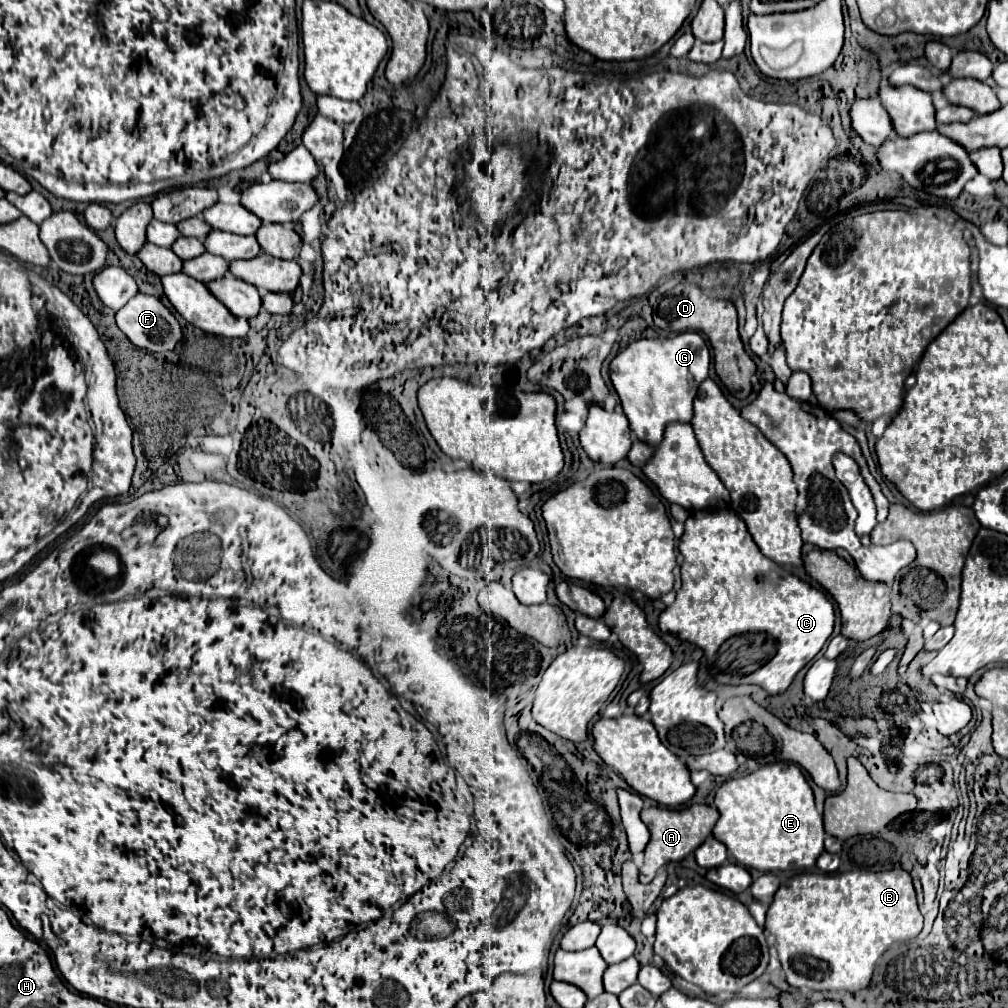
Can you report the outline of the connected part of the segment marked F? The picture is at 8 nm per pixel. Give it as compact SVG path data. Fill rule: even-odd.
M141 293L135 295L123 309L117 311L115 319L117 319L117 327L129 337L129 341L135 347L141 347L147 351L169 353L169 351L175 351L175 347L183 341L181 323L157 297L151 297L151 295L141 295Z

